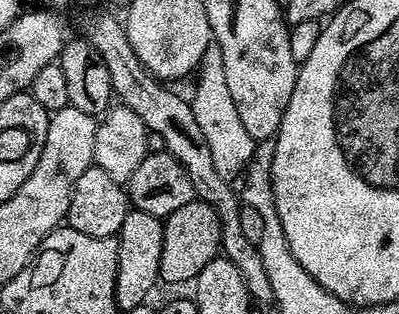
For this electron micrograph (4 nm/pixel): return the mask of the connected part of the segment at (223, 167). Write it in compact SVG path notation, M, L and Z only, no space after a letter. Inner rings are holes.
M213 38L204 50L204 55L201 56L201 64L196 71L197 78L194 94L190 96L193 115L196 116L200 130L204 132L216 172L226 181L235 181L250 162L256 143L245 131L244 124L237 115L236 104L233 103L232 94L228 89L228 80L225 79L223 52Z

